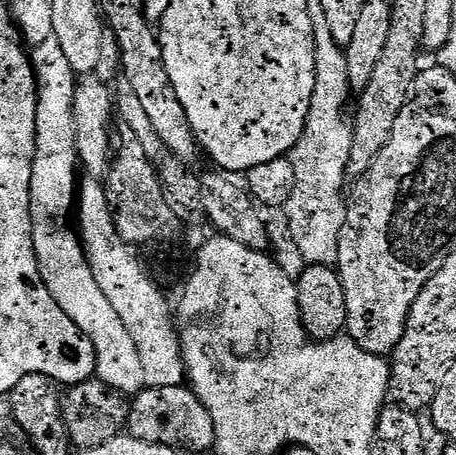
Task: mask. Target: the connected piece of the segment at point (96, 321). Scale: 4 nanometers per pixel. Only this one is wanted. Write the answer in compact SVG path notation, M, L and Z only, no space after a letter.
M53 35L32 47L29 55L37 84L36 150L33 153L32 178L29 185L29 210L34 226L33 238L38 271L52 300L70 320L79 329L92 328L107 340L114 355L112 358L104 354L98 355L96 377L109 389L121 394L122 379L139 382L139 366L143 372L143 381L147 383L149 379L145 371L145 358L141 358L141 346L137 346L137 338L133 338L133 330L125 326L125 318L103 307L78 235L74 231L71 233L64 230L57 220L65 219L69 210L72 206L74 209L77 202L75 168L77 170L79 163L71 114L77 78Z

